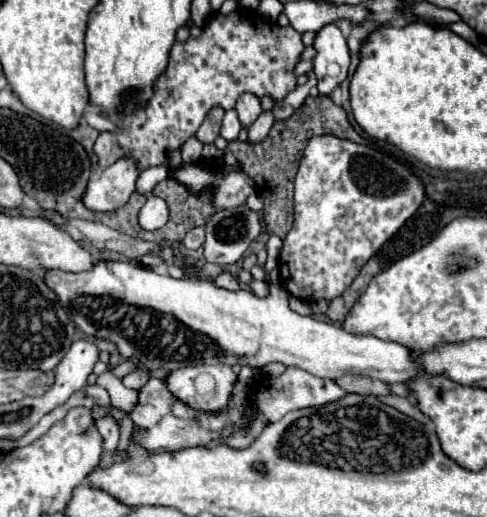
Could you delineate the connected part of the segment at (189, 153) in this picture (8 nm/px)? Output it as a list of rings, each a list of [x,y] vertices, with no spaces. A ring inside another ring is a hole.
[[[191,136],[185,144],[183,144],[183,148],[181,148],[181,152],[183,152],[183,162],[195,162],[195,160],[199,160],[201,158],[201,148],[203,148],[203,144],[195,138],[195,136]]]

